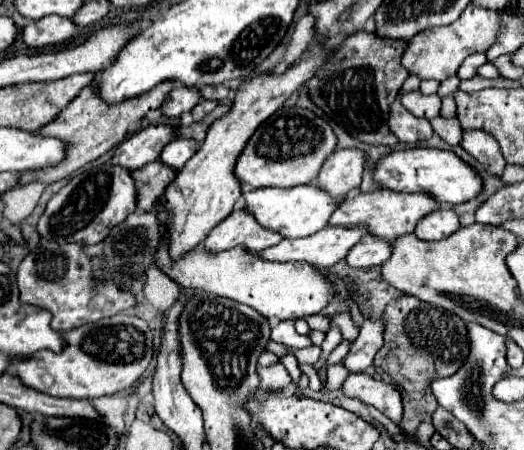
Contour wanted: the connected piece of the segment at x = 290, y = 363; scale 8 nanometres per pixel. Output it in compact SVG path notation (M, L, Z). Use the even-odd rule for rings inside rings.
M286 354L286 356L282 356L280 358L280 362L286 366L286 370L288 370L288 374L292 376L292 384L294 386L298 386L298 380L300 380L300 368L298 368L298 360L294 358L294 354Z

